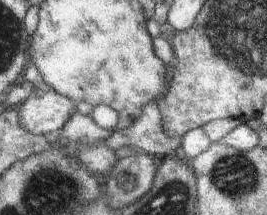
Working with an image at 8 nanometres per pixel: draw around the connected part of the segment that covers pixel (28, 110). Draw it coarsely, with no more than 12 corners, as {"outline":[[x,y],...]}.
{"outline":[[56,90],[17,108],[31,134],[61,130],[75,103]]}

